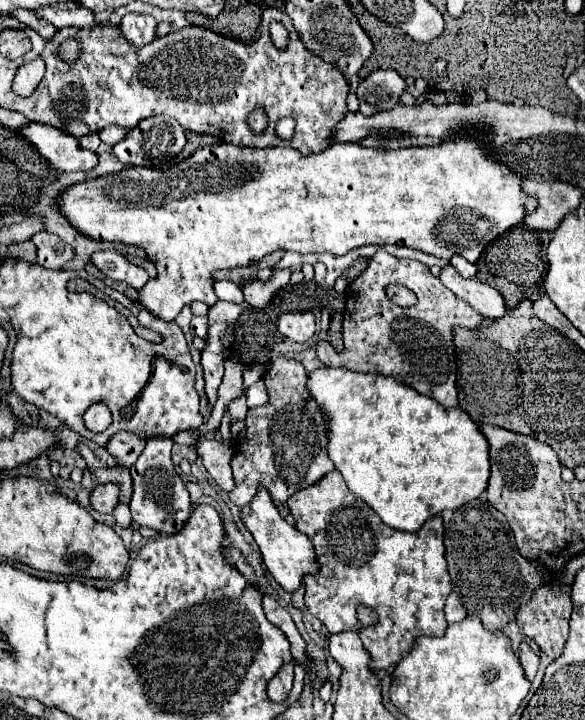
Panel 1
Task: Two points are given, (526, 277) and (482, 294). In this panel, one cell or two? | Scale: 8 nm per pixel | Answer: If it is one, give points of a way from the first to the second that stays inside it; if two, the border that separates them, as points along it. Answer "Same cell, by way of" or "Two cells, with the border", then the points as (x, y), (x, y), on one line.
Two cells, with the border (476, 277), (480, 281), (483, 281), (485, 284), (493, 286), (493, 288), (495, 288), (497, 292), (500, 292), (503, 295), (505, 306), (508, 309)

